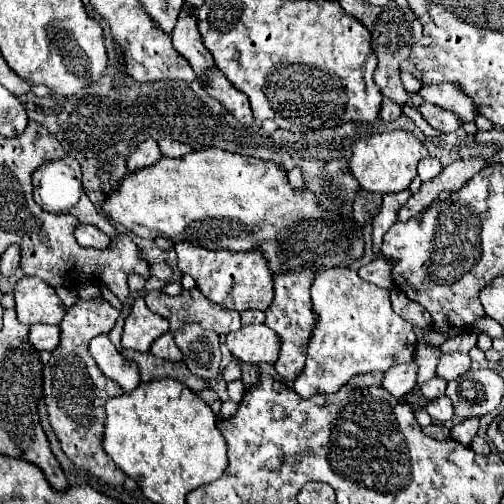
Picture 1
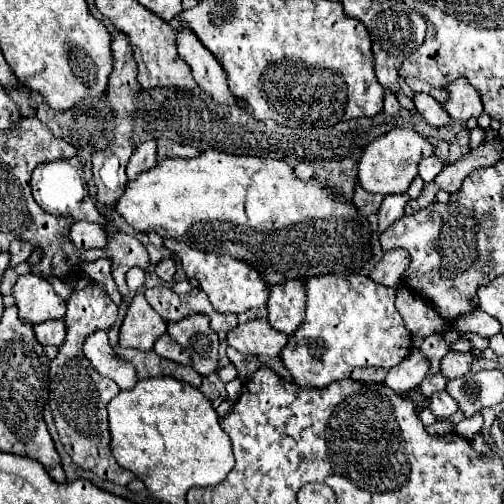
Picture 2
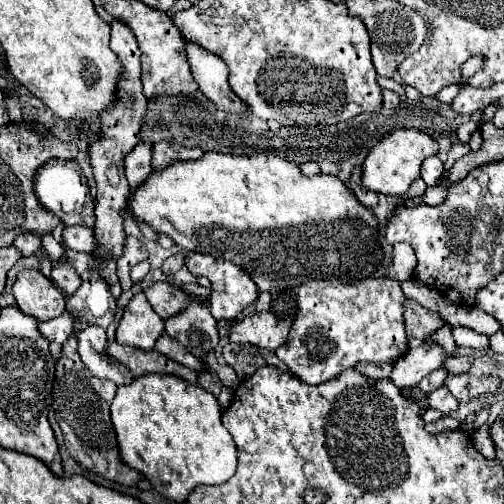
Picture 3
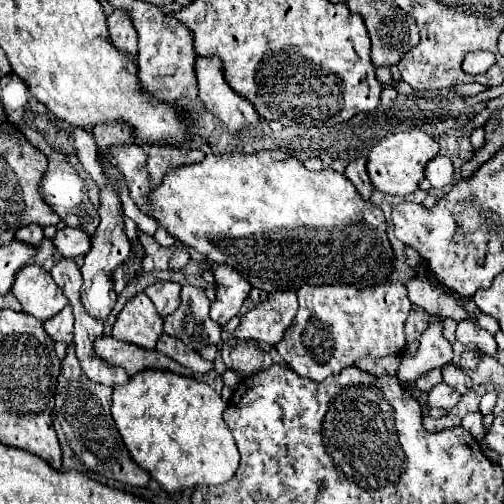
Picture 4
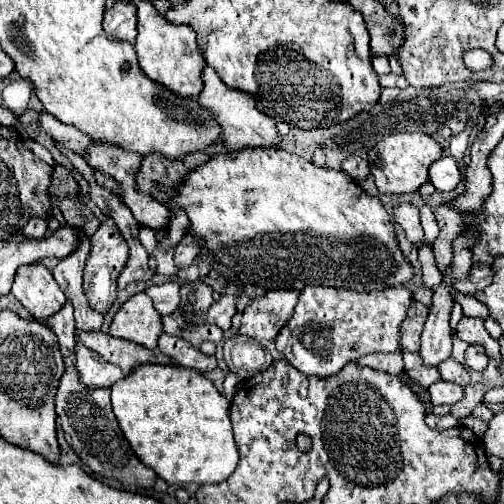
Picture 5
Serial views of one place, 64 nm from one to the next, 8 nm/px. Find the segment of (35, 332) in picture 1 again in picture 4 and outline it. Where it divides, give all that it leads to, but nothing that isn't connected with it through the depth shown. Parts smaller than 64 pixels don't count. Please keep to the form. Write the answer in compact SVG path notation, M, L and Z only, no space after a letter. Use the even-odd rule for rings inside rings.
M66 306L62 312L52 316L50 320L46 320L44 322L44 330L50 334L52 340L64 342L64 344L72 344L72 330L74 330L72 308Z

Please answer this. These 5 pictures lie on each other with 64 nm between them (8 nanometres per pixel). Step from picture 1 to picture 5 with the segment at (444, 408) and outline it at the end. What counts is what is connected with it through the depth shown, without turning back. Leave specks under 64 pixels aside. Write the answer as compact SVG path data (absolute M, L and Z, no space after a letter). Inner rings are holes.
M438 380L436 384L432 384L428 388L430 392L430 400L432 404L456 404L462 396L464 396L464 388L460 384L452 384L452 382L444 382L444 380Z

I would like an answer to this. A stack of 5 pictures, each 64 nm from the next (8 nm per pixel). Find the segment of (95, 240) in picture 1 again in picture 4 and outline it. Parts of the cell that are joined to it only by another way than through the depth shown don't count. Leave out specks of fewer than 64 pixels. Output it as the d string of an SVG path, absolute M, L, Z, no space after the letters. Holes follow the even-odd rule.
M62 228L52 238L54 248L62 254L62 258L76 258L84 256L90 250L90 238L80 228Z

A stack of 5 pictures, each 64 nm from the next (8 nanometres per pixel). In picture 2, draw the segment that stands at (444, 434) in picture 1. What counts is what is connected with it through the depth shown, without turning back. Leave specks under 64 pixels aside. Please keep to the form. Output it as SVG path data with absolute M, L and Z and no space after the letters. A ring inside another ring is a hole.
M436 420L432 426L426 426L426 432L428 434L436 434L436 436L442 436L442 434L448 434L452 432L454 424L450 420Z

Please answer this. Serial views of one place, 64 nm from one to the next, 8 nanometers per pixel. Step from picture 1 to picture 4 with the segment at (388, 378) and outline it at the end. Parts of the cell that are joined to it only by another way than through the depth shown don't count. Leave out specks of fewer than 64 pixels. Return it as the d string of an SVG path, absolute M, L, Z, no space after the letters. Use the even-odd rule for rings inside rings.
M432 314L432 324L422 332L418 352L412 358L402 360L398 368L398 380L400 382L414 382L418 376L432 368L442 368L444 364L452 362L452 344L444 338L444 326L442 316Z

